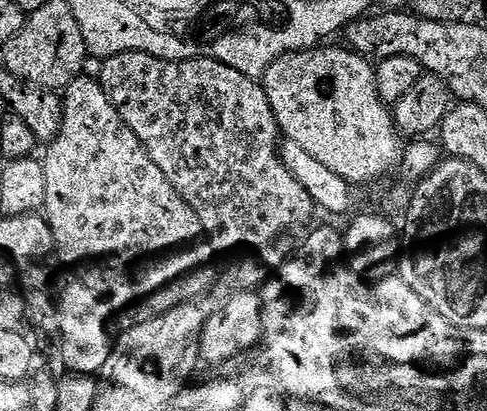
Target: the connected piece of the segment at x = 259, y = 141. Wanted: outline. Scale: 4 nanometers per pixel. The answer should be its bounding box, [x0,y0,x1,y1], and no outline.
[97,51,316,252]

